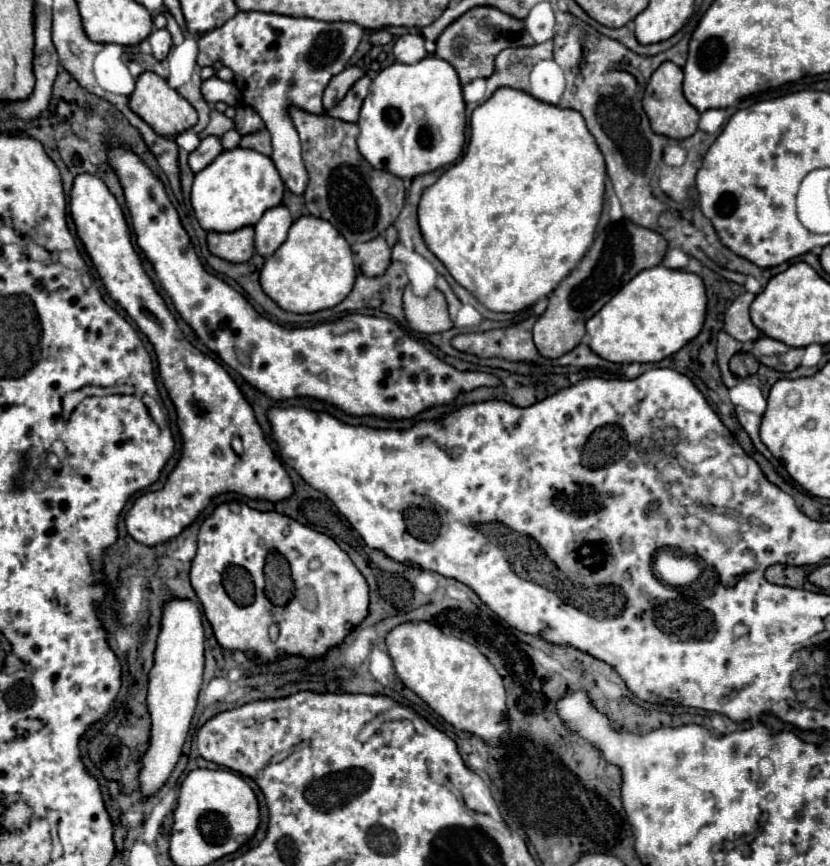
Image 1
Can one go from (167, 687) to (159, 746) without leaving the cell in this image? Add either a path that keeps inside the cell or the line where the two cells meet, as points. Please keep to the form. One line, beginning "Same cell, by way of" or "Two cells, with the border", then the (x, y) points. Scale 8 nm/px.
Same cell, by way of (168, 716)

